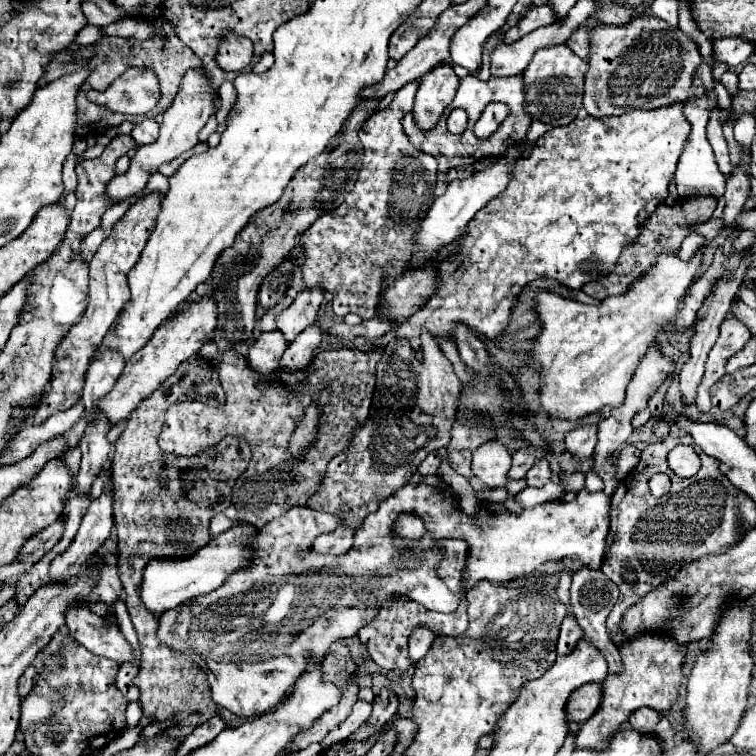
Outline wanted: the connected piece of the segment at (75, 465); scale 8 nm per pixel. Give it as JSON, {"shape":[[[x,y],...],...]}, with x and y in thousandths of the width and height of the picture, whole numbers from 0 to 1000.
{"shape":[[[104,594],[102,597],[91,597],[89,604],[83,604],[83,607],[86,607],[86,615],[91,618],[91,623],[97,628],[97,642],[94,642],[94,652],[97,652],[99,642],[102,642],[102,623],[104,623],[104,610],[107,610],[107,597]]]}

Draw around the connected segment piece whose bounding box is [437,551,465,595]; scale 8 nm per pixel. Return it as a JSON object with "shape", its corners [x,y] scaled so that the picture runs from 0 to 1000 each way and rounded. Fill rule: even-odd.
{"shape":[[[589,731],[589,739],[583,742],[583,747],[581,747],[581,763],[597,776],[597,782],[602,782],[602,784],[612,784],[610,782],[610,776],[607,776],[607,763],[610,763],[610,758],[612,758],[612,753],[615,753],[615,734],[599,734],[599,731]]]}

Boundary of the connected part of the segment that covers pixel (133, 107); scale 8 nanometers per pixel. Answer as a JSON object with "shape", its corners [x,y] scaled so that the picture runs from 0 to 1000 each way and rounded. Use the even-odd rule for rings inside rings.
{"shape":[[[173,89],[139,120],[118,120],[115,128],[152,149],[192,152],[210,134],[210,104],[192,89]]]}

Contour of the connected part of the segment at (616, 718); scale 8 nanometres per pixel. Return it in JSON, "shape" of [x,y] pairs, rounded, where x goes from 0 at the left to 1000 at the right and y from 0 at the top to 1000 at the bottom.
{"shape":[[[848,840],[835,848],[824,848],[819,856],[824,869],[824,888],[819,893],[803,893],[798,901],[798,930],[792,940],[769,959],[763,970],[763,988],[795,991],[806,983],[806,975],[827,956],[835,940],[856,933],[872,943],[885,940],[896,927],[896,911],[903,901],[903,874],[909,856],[893,853],[893,848],[877,840]]]}

